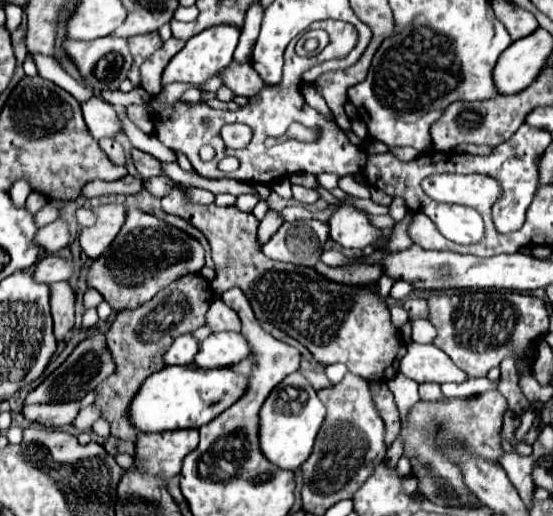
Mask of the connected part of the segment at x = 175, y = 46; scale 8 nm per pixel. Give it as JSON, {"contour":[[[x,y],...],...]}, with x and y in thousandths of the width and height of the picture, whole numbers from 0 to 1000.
{"contour":[[[304,76],[264,122],[257,122],[257,172],[264,172],[271,184],[286,184],[293,172],[293,138],[307,122],[307,114],[325,99],[333,79],[325,76]]]}

